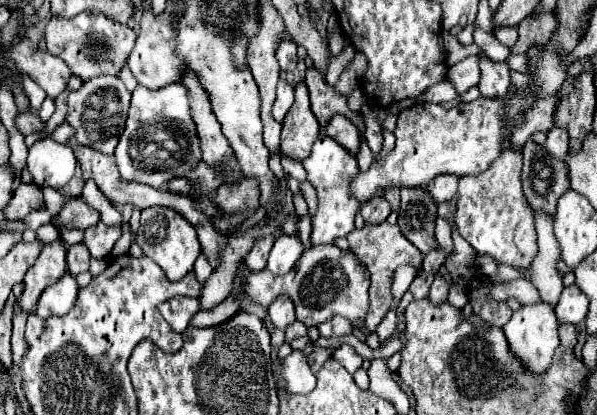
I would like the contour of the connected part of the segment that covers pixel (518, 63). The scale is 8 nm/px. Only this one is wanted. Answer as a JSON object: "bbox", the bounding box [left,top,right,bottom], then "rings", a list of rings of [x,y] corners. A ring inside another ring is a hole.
{"bbox":[507,53,529,73],"rings":[[[511,53],[511,55],[507,57],[507,65],[509,65],[509,69],[521,71],[521,73],[527,73],[527,69],[529,69],[525,55],[513,55],[513,53]]]}

